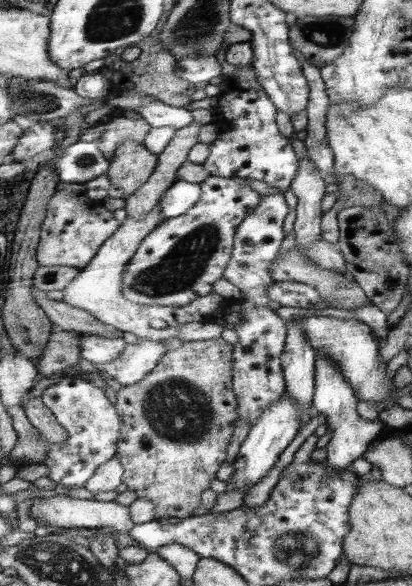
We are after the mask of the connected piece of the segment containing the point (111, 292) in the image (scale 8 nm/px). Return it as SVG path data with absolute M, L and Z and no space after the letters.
M159 203L153 206L141 219L127 217L120 225L120 229L100 247L96 257L89 262L89 265L82 268L79 276L63 290L63 303L87 311L102 323L115 327L121 332L133 333L138 339L155 342L172 340L179 333L181 325L185 323L212 321L213 316L217 315L217 311L222 310L224 301L217 293L205 295L184 308L145 307L131 303L123 295L124 271L127 269L128 263L135 257L136 251L140 249L141 242L160 225L160 220L164 218Z

